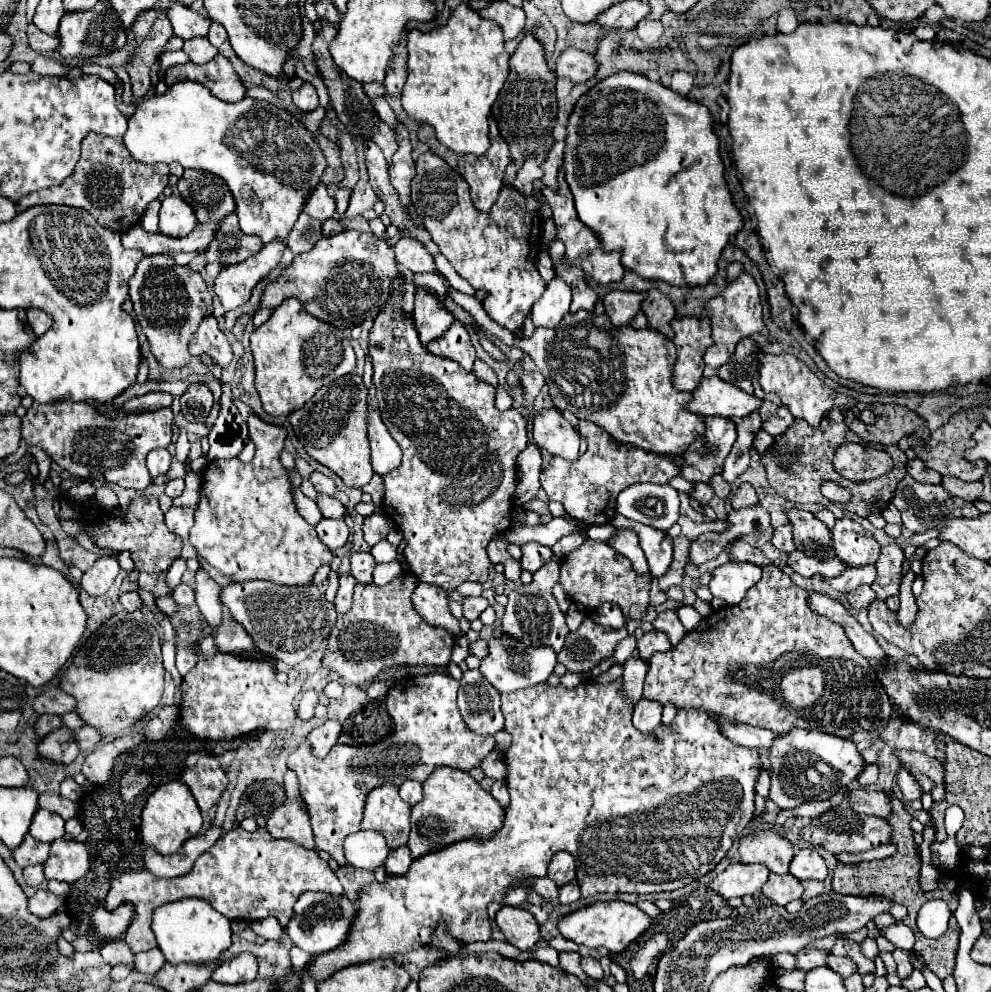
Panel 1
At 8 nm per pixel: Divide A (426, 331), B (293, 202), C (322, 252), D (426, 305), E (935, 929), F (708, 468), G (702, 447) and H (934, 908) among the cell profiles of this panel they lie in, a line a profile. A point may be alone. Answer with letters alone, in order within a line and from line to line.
A D
B
C
E H
F G

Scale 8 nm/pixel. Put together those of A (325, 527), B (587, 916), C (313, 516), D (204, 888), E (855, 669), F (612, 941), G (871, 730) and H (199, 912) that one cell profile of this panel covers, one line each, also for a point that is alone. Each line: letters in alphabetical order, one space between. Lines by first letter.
A
B F
C
D
E G
H

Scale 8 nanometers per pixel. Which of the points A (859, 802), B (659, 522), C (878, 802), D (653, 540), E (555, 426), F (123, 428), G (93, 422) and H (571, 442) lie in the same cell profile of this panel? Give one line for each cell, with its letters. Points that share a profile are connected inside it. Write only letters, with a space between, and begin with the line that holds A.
A C
B
D
E H
F G

